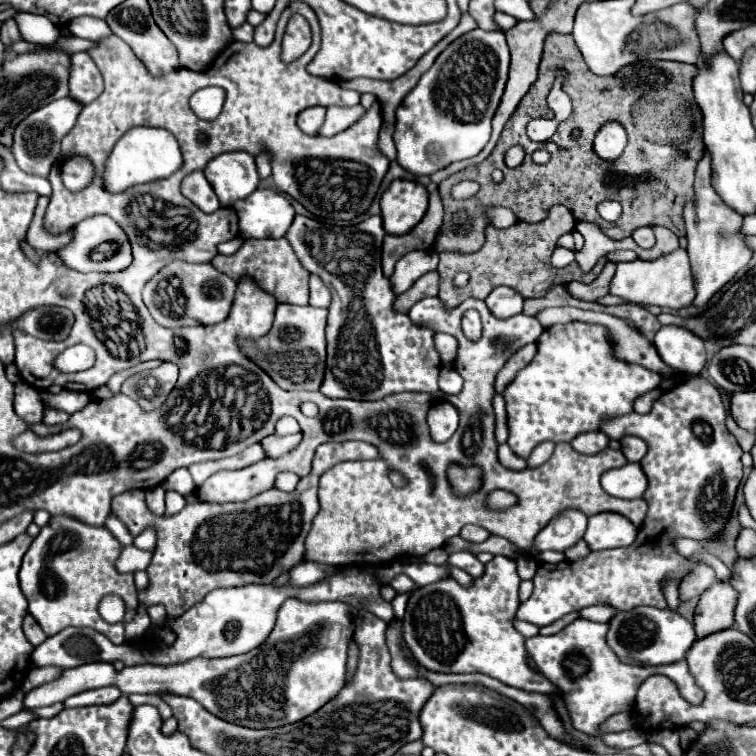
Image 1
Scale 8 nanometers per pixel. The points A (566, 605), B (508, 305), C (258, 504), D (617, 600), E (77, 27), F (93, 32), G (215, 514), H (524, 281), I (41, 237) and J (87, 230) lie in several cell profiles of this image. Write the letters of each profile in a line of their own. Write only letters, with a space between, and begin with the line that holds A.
A D
B
C G
E F
H
I
J

